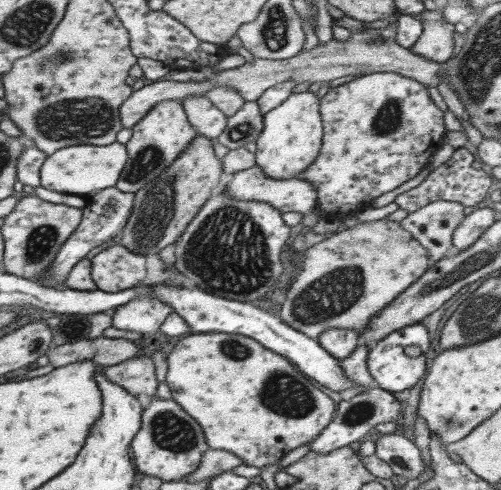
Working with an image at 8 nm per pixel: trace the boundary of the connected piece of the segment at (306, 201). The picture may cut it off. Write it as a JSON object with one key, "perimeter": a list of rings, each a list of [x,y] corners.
{"perimeter":[[[254,164],[247,170],[234,172],[231,181],[223,189],[232,199],[241,201],[263,201],[270,204],[275,210],[282,212],[299,212],[303,214],[302,223],[304,227],[311,228],[319,220],[317,213],[311,213],[311,209],[316,204],[316,188],[314,184],[298,177],[287,180],[273,180],[270,176],[265,176],[264,172]]]}

